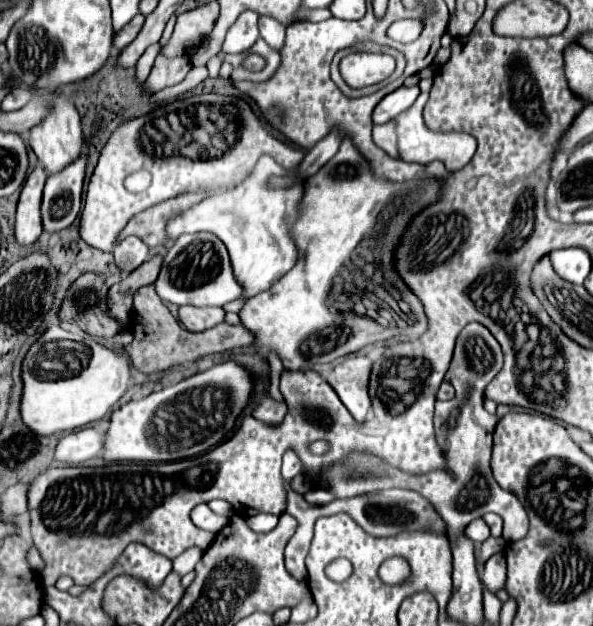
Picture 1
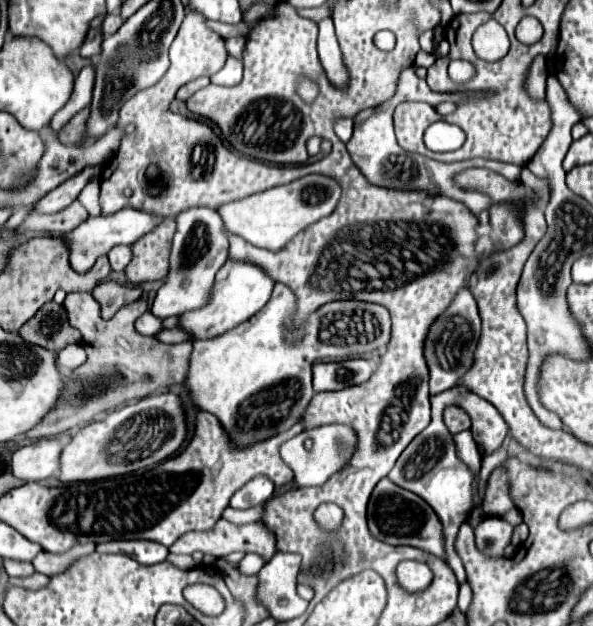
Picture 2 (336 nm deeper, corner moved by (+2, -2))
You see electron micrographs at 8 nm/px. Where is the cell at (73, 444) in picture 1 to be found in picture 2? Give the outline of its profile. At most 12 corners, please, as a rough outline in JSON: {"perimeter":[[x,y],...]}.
{"perimeter":[[37,439],[11,457],[13,477],[43,481],[57,475],[63,443]]}

